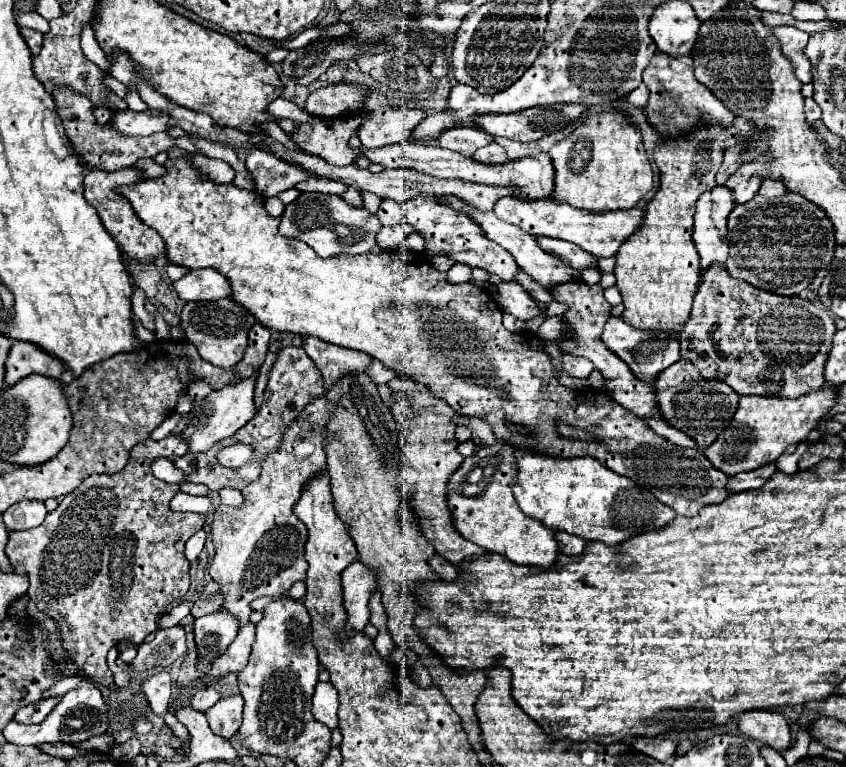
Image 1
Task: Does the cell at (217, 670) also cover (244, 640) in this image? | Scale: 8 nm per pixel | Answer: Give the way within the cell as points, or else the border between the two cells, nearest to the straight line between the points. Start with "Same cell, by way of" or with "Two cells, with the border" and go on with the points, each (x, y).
Same cell, by way of (236, 662)

